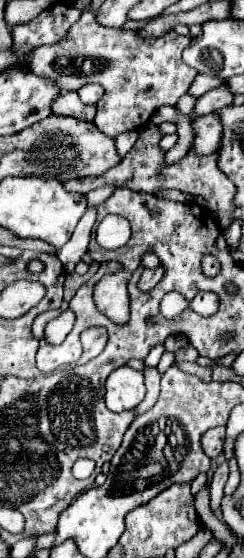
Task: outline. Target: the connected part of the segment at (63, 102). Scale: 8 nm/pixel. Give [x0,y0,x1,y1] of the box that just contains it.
[53,92,97,122]

